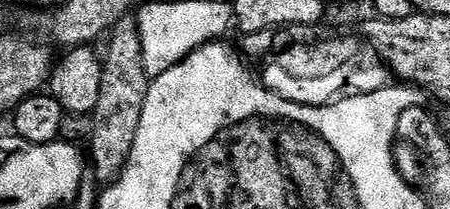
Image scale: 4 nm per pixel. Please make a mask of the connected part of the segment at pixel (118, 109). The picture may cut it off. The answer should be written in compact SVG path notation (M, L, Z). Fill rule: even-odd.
M124 19L115 23L108 34L109 46L103 51L102 85L98 105L91 114L93 120L93 173L101 183L117 180L139 131L143 103L151 84L151 73L145 70L146 46L141 40L136 20Z

